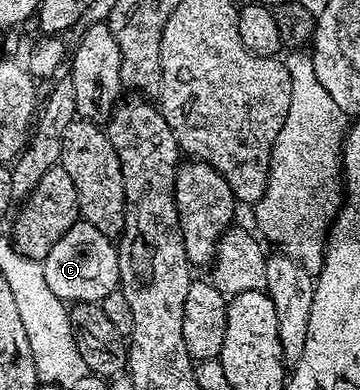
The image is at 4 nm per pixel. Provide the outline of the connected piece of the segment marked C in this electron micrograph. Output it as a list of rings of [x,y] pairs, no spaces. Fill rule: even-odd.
[[[77,221],[54,241],[54,245],[42,256],[46,285],[54,292],[54,297],[73,303],[98,303],[117,291],[120,286],[118,273],[118,253],[113,236],[98,233],[94,225]]]

